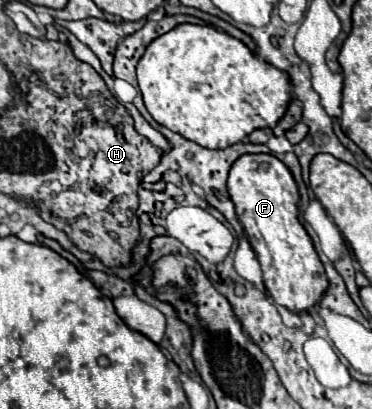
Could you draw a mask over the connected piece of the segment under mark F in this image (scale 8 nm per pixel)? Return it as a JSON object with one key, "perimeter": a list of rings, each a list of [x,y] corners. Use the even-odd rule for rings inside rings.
{"perimeter":[[[244,154],[228,176],[228,194],[236,206],[236,216],[258,256],[264,272],[264,286],[276,304],[292,312],[310,312],[328,288],[324,266],[312,246],[312,240],[298,220],[298,186],[274,154]]]}

